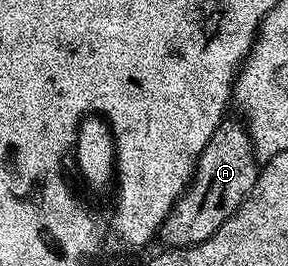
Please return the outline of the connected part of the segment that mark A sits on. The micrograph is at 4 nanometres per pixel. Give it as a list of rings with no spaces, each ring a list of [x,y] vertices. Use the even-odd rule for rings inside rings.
[[[224,120],[217,131],[213,131],[213,139],[205,147],[205,151],[199,157],[195,165],[195,176],[184,193],[179,196],[179,201],[171,209],[167,221],[159,228],[159,237],[164,241],[164,246],[184,249],[186,245],[196,245],[205,239],[209,239],[241,207],[241,203],[253,191],[253,187],[259,178],[261,168],[260,158],[255,156],[255,148],[251,142],[251,134],[242,120]]]

